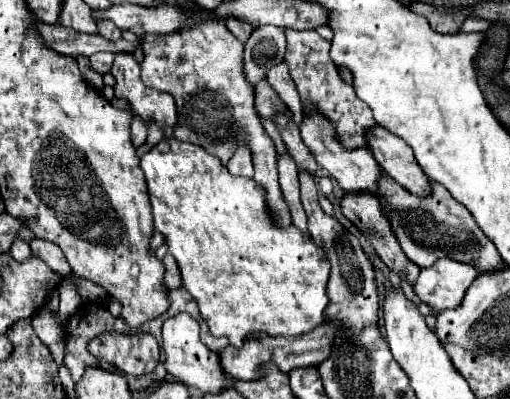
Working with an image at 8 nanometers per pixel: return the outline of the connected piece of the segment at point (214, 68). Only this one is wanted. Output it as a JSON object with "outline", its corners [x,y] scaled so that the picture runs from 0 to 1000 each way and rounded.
{"outline":[[[400,50],[380,70],[325,90],[286,90],[278,125],[278,206],[337,236],[345,251],[349,311],[341,316],[341,346],[396,366],[404,381],[427,391],[435,411],[447,411],[463,366],[478,356],[494,381],[502,456],[522,476],[533,551],[549,566],[569,566],[569,526],[545,461],[537,351],[514,321],[506,281],[498,281],[498,216],[475,190],[478,110],[443,70],[443,55]]]}

